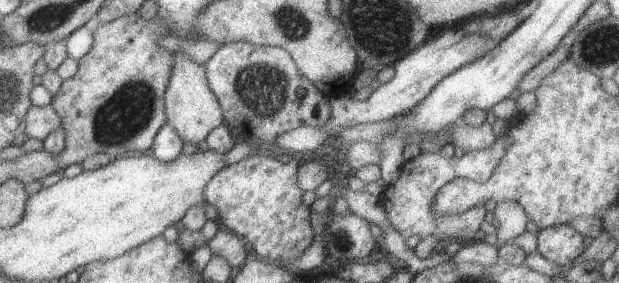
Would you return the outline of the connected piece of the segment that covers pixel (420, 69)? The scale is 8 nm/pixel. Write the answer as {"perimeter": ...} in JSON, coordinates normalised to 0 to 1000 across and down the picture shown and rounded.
{"perimeter":[[[725,106],[703,134],[695,127],[687,148],[682,148],[674,170],[659,184],[653,201],[635,223],[638,261],[630,272],[627,290],[620,290],[607,311],[590,353],[578,357],[554,336],[540,339],[530,350],[533,382],[532,424],[519,452],[502,452],[501,445],[485,445],[483,452],[454,470],[446,481],[438,505],[459,527],[459,534],[507,534],[517,498],[527,498],[538,473],[546,473],[554,456],[569,445],[620,428],[637,410],[646,410],[659,399],[690,329],[716,276],[727,258],[745,240],[748,230],[766,216],[772,198],[793,177],[803,141],[772,120],[750,124],[743,110]]]}

